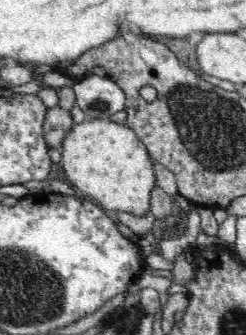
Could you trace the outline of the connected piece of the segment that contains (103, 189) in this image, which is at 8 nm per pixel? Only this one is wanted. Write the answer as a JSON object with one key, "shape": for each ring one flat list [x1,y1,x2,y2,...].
{"shape":[[90,116,86,124,74,124,66,134,62,156,72,186,96,200,102,210,126,212,138,218,152,214,152,192,158,186,156,168,148,148,130,126]]}

